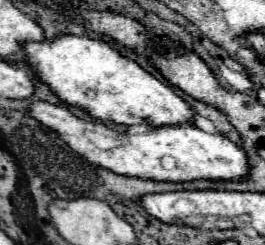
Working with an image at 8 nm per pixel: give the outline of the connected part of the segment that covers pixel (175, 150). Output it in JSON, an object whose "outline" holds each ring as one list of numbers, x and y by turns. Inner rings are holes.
{"outline":[[32,102,28,106,30,116,52,128,60,138,88,162,108,168,116,174,128,174,136,178,152,178,164,182,186,182,196,178,208,180,232,180,248,174,246,152,240,150,222,134,208,134,198,130,194,124,150,128,144,134,120,134,106,128,102,122,80,120,66,106,48,102],[86,134,94,134,92,140]]}

